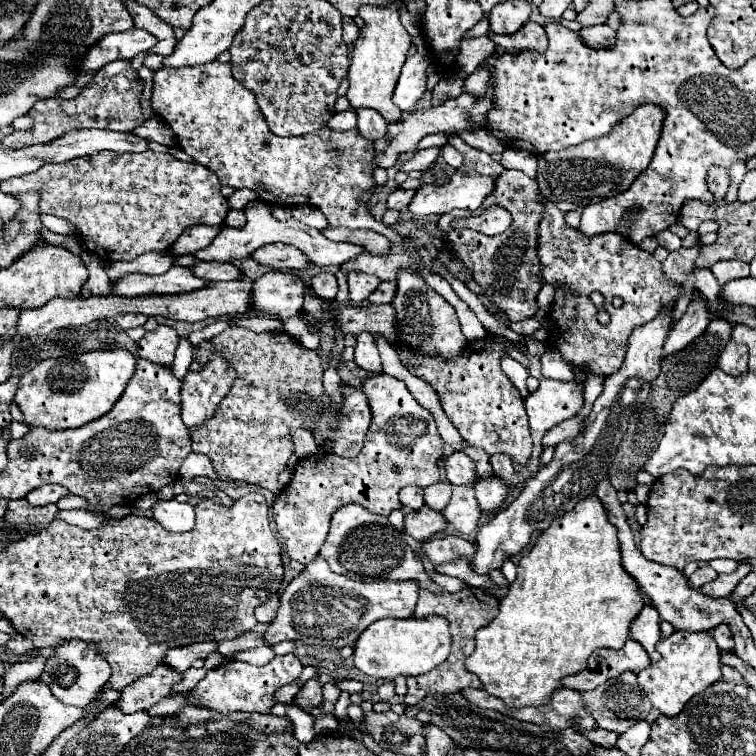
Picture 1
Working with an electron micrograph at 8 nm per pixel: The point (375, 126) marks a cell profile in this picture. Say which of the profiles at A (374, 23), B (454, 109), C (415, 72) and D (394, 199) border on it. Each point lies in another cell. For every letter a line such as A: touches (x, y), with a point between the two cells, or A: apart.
A: touches (374, 111)
B: touches (384, 134)
C: apart
D: apart

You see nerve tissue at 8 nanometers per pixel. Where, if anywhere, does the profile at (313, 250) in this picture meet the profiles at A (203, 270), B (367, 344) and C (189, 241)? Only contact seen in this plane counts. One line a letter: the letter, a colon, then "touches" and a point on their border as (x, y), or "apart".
A: touches (213, 260)
B: apart
C: touches (212, 241)

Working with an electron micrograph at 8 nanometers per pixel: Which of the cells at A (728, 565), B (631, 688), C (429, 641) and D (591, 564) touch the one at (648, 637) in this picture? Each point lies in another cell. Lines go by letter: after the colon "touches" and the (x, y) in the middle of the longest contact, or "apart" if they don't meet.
A: apart
B: apart
C: apart
D: touches (633, 620)

